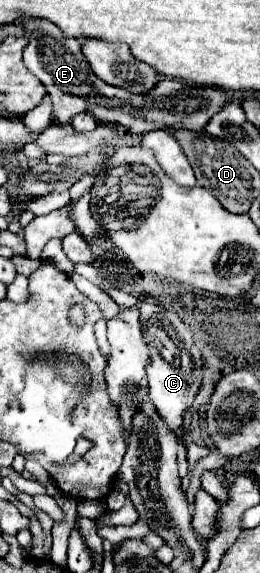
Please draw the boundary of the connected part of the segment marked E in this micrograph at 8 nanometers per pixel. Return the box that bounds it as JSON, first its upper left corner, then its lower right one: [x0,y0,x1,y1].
[16,17,230,133]

